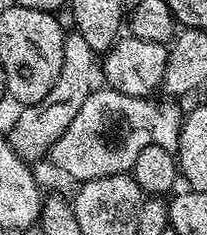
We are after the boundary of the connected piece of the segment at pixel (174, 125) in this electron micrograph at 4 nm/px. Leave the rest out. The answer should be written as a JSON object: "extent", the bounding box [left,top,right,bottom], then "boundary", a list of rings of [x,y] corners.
{"extent":[48,87,183,183],"boundary":[[[109,87],[91,89],[88,99],[84,99],[84,107],[80,107],[76,119],[68,123],[64,135],[56,139],[48,157],[54,160],[60,172],[81,183],[129,174],[140,151],[152,144],[169,151],[177,150],[178,136],[182,134],[183,110],[178,110],[173,100],[154,100],[158,99],[124,95]]]}

